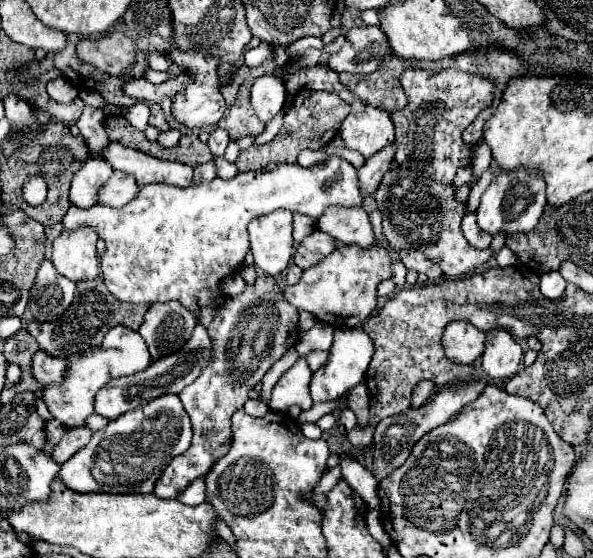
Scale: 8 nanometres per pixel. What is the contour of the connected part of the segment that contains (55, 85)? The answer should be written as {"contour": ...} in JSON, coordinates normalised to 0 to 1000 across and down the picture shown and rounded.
{"contour":[[[105,136],[79,149],[79,165],[94,183],[116,185],[132,172],[132,163],[128,154]]]}

